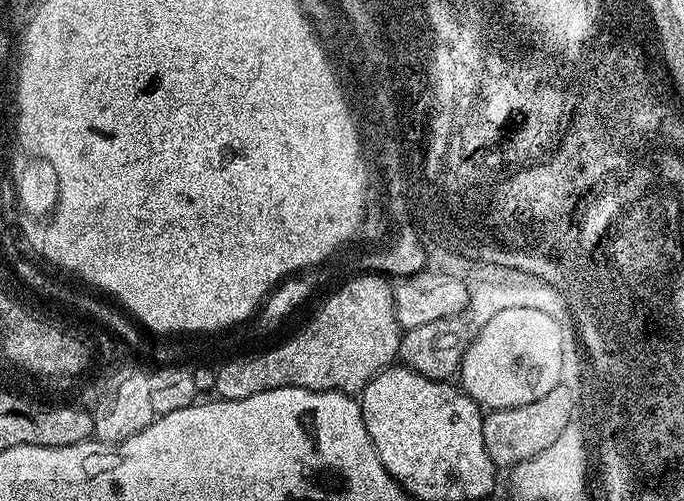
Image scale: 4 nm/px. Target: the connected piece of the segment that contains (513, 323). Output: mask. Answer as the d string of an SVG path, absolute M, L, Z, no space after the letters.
M506 309L494 314L469 339L460 362L459 383L471 400L485 409L526 406L562 382L564 332L561 321L532 309Z

